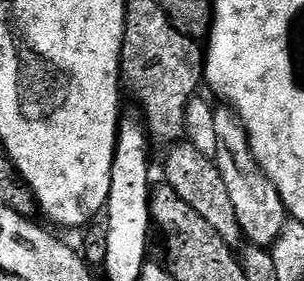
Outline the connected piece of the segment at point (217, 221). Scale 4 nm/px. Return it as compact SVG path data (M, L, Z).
M188 141L172 144L165 159L165 183L173 187L173 191L181 196L181 199L192 207L193 211L208 223L217 235L225 240L227 246L238 248L238 244L244 242L243 232L237 220L237 211L234 210L230 200L229 191L226 188L225 179L221 178L220 169L217 168L212 158L202 155Z

